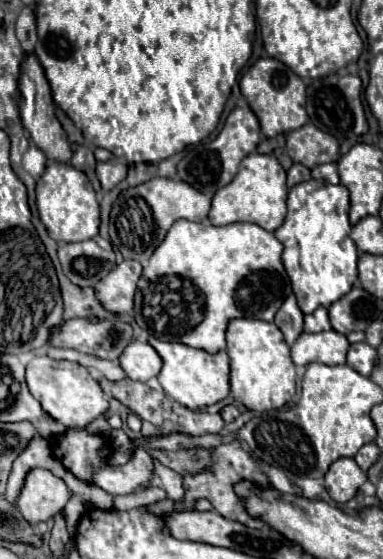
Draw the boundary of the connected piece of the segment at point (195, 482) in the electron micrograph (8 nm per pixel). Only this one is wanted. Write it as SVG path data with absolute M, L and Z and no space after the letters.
M231 440L227 444L219 444L213 448L211 452L211 458L213 458L213 464L203 468L201 472L185 472L183 476L183 488L185 488L185 496L183 500L175 500L173 502L173 508L175 512L185 512L185 510L193 510L195 508L195 500L199 498L207 498L213 508L229 518L229 520L235 520L235 522L241 522L243 526L249 526L249 528L257 528L257 526L265 526L265 522L261 518L253 518L247 510L245 510L245 502L235 494L233 486L241 480L249 480L253 484L257 484L261 490L265 488L271 488L271 482L267 480L267 476L261 472L259 464L249 456L249 452L241 446L239 440Z

